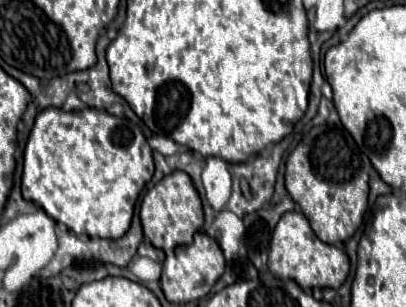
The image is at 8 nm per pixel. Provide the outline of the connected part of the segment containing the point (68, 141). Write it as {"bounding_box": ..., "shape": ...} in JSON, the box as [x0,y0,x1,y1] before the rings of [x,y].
{"bounding_box":[22,107,152,239],"shape":[[[48,107],[38,113],[24,149],[22,195],[76,235],[86,233],[88,237],[118,239],[128,231],[136,199],[152,179],[152,173],[152,149],[142,131],[130,119],[114,117],[100,109],[68,113],[58,107]]]}

